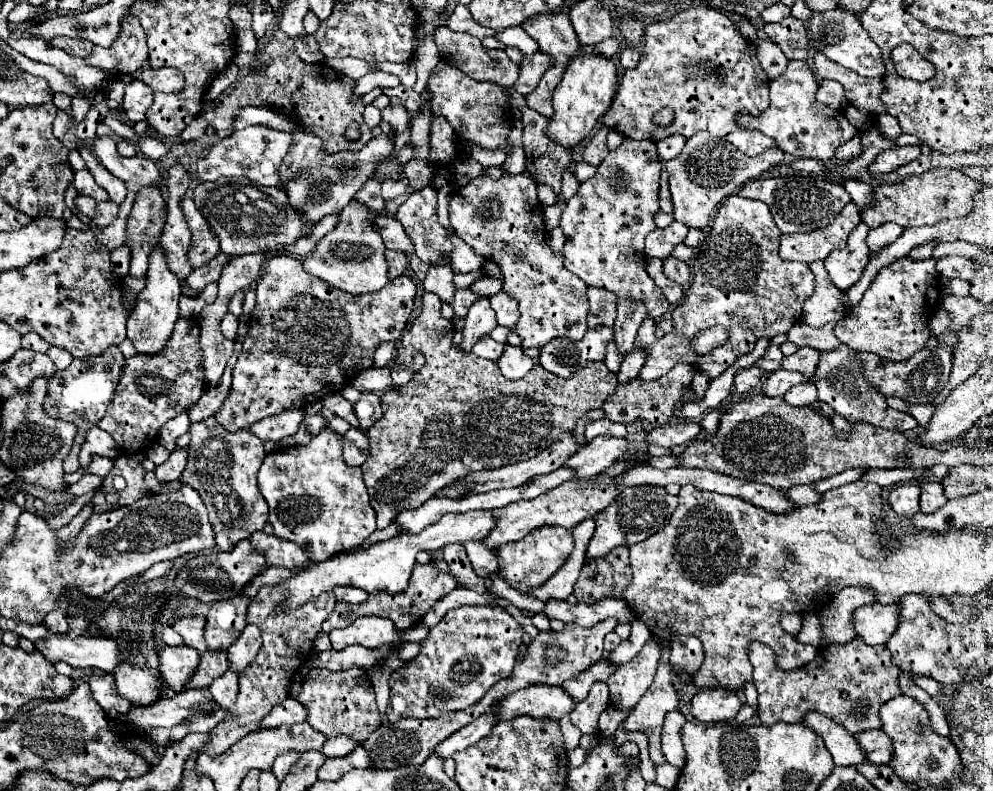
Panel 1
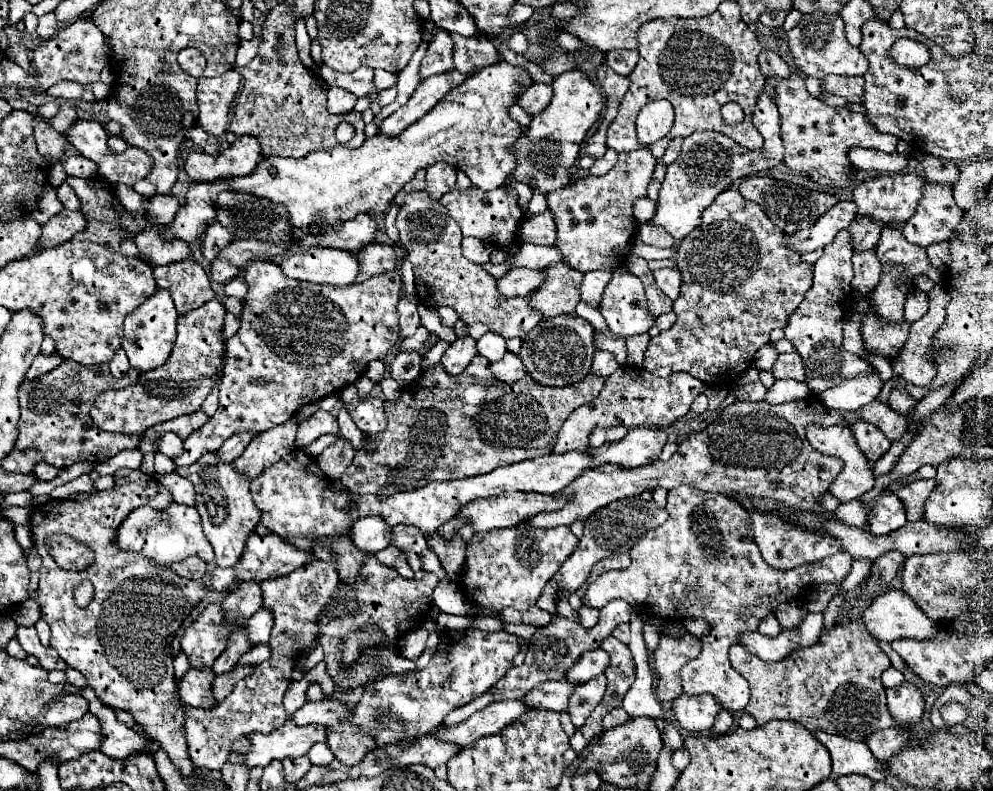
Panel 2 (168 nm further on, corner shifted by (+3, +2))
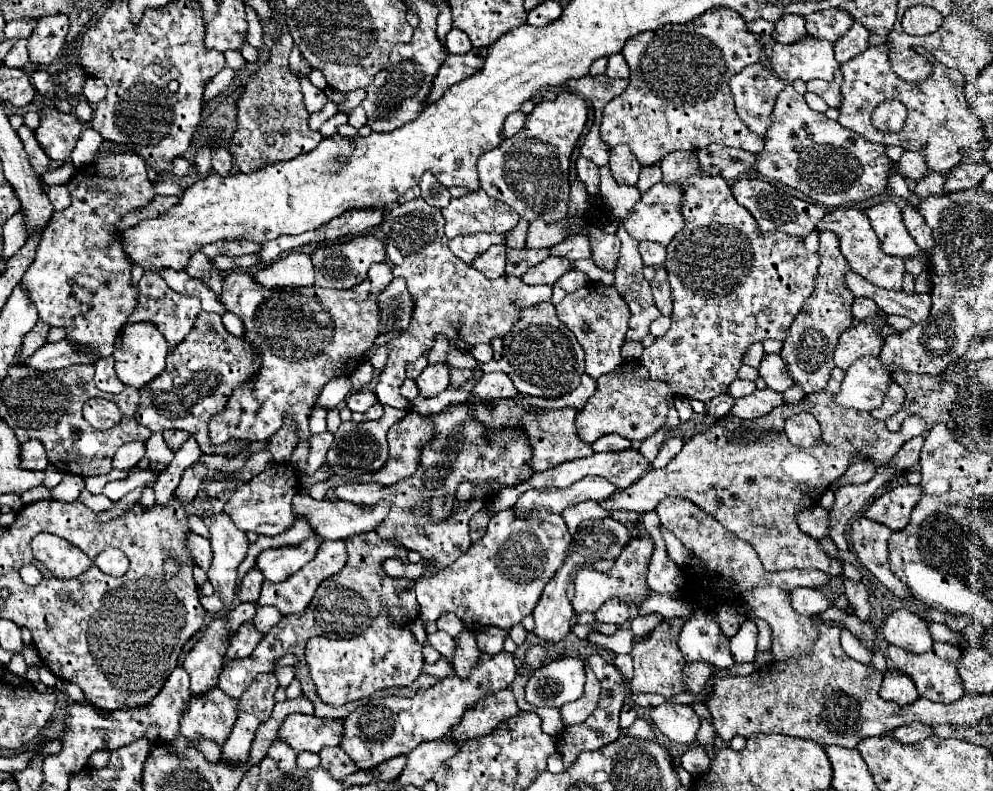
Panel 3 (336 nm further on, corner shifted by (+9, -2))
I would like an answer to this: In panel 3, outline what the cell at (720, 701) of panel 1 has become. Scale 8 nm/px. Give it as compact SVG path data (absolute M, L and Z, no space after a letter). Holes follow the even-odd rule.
M662 703L650 709L650 719L654 727L674 743L692 745L696 741L700 717L694 713L690 705Z

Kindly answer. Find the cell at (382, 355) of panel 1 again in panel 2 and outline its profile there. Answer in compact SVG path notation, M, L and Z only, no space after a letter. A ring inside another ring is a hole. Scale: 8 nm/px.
M372 361L372 363L368 365L368 369L366 369L366 377L372 379L374 383L378 383L378 381L382 379L384 373L386 373L386 365L384 365L384 361Z

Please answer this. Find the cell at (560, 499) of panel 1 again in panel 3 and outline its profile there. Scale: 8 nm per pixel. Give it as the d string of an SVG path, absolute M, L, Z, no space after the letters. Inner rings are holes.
M834 367L826 389L806 395L796 405L778 405L768 415L748 421L730 415L718 419L708 431L694 435L664 469L648 471L632 487L622 493L616 491L614 497L600 505L606 511L626 509L646 513L666 497L690 499L716 517L728 531L748 541L766 571L818 569L840 577L840 561L830 559L816 539L798 529L796 513L814 507L824 491L850 467L852 459L866 457L876 467L888 465L908 439L926 431L926 423L918 415L906 417L900 431L892 433L886 429L884 421L874 419L870 413L834 403L842 379L844 371ZM802 412L814 415L822 427L822 443L816 447L794 447L784 433L786 419Z

